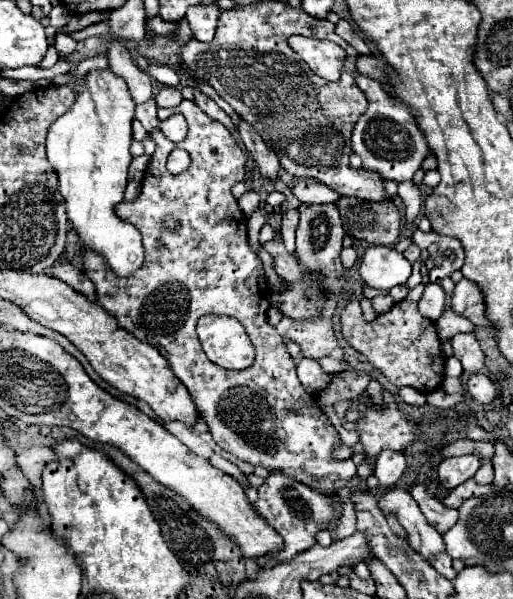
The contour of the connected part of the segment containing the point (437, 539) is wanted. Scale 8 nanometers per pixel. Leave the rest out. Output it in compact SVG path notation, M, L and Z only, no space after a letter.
M389 488L379 496L377 504L385 516L393 514L399 520L399 524L409 534L407 536L409 546L415 552L419 552L425 560L431 560L431 556L445 552L441 534L427 522L418 504L409 496L407 490Z

